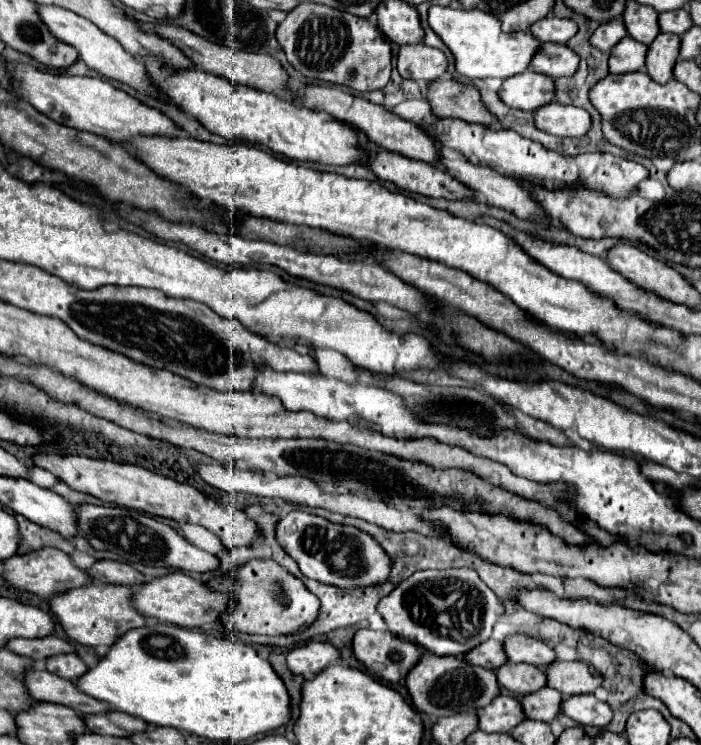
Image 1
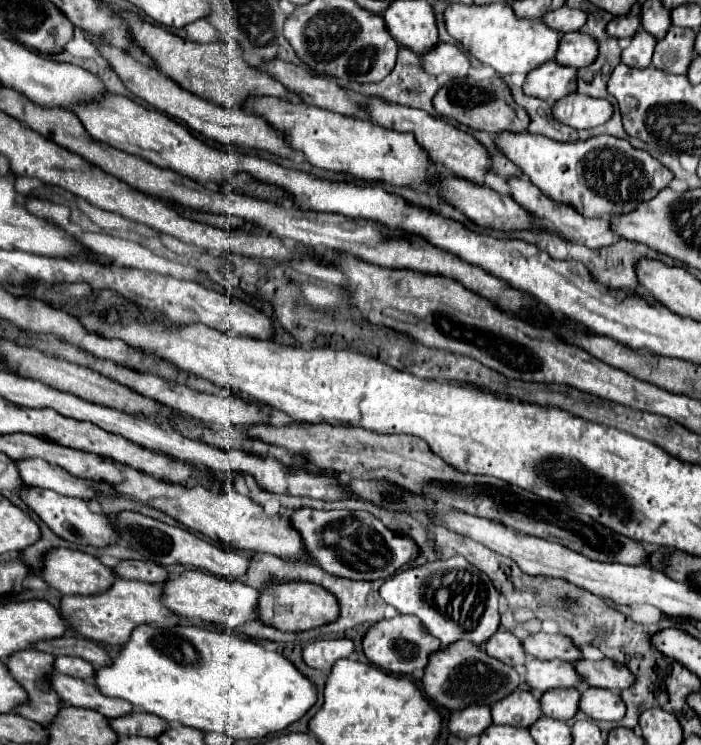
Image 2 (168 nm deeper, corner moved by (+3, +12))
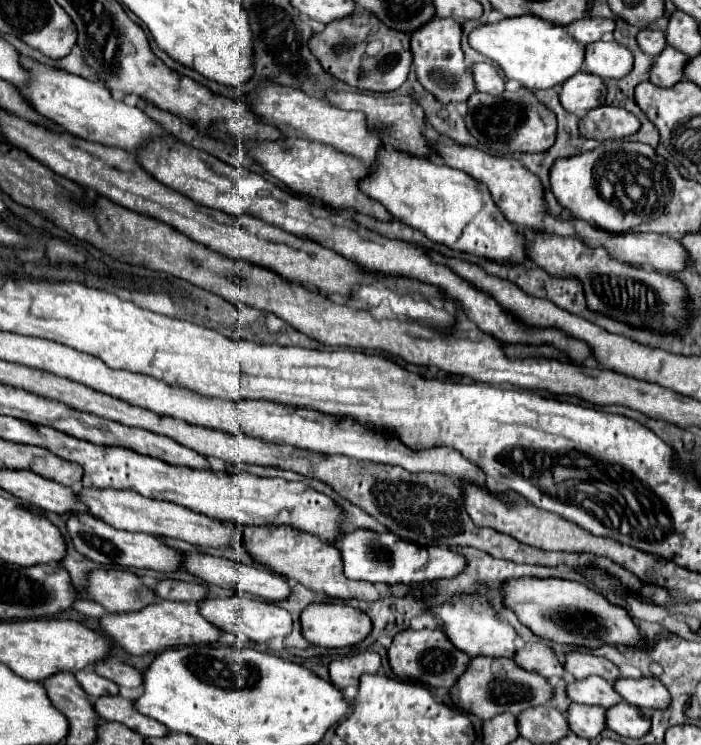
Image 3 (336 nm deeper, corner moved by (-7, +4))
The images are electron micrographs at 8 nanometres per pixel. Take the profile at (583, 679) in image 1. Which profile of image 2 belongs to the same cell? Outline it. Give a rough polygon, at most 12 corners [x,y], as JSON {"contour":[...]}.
{"contour":[[609,658],[577,660],[585,686],[623,690],[629,670]]}

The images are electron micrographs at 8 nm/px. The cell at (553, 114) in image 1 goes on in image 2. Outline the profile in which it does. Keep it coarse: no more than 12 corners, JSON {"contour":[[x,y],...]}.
{"contour":[[569,94],[553,104],[553,116],[575,130],[605,124],[607,100]]}

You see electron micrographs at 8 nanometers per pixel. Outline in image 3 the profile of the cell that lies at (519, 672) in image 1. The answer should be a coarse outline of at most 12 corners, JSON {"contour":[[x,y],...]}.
{"contour":[[589,676],[569,682],[573,702],[611,708],[623,702],[613,684]]}

